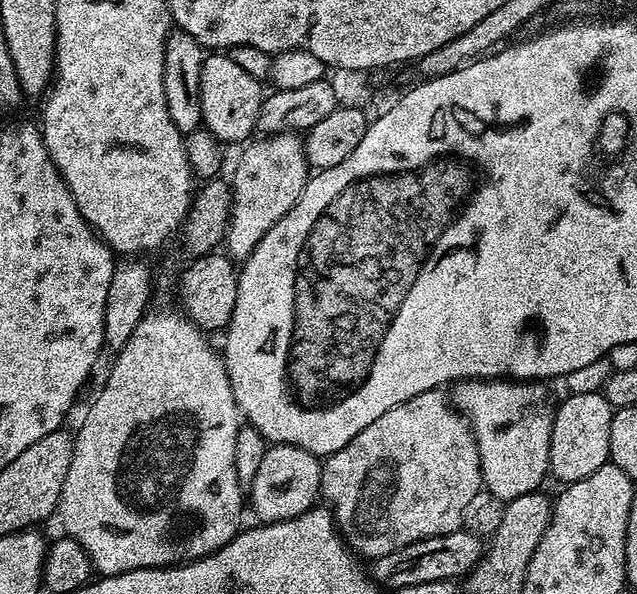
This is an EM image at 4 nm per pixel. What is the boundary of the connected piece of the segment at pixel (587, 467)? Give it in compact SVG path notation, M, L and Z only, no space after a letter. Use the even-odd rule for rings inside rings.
M604 392L591 394L569 393L566 401L556 406L551 427L549 473L560 483L587 479L599 467L610 464L611 419L615 409L605 398Z

